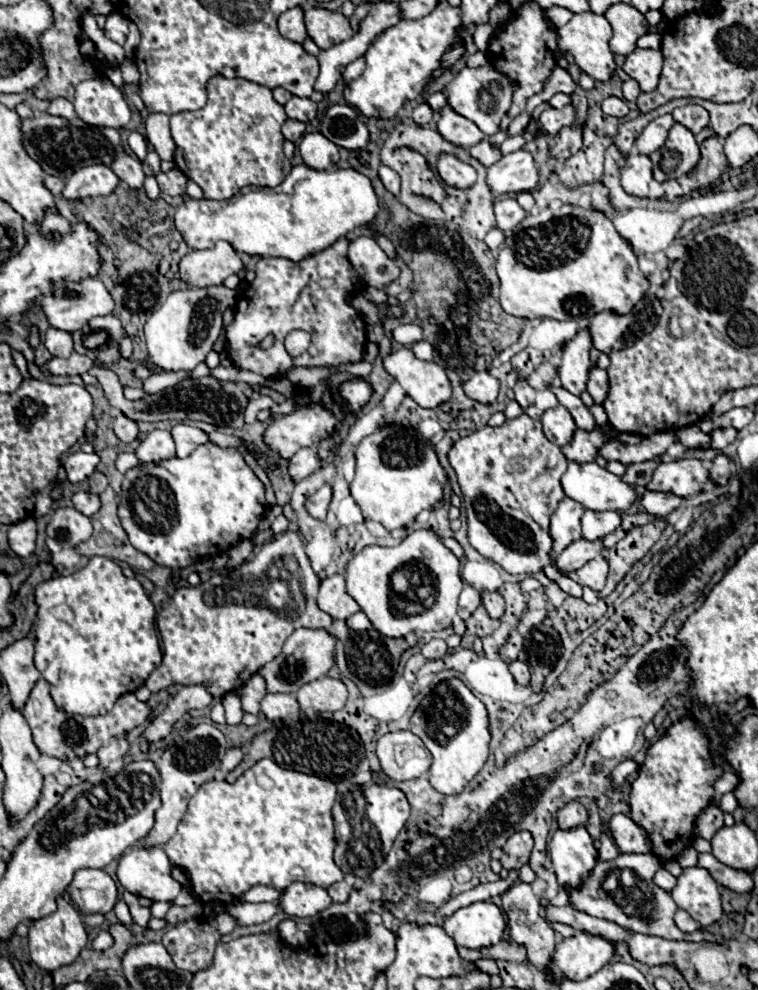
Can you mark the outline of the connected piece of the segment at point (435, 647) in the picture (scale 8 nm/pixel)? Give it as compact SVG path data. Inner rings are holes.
M430 640L422 646L422 654L428 658L428 660L438 660L438 658L444 658L448 646L444 640Z

